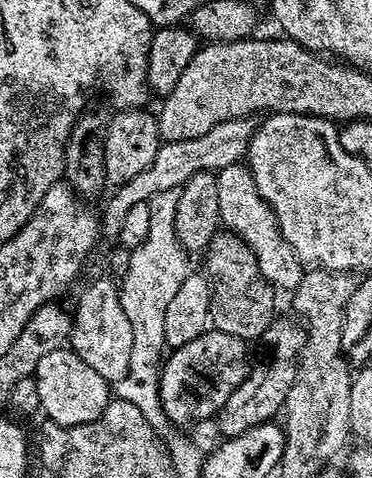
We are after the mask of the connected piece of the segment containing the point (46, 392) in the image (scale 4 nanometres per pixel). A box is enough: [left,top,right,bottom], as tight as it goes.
[32,349,112,427]

